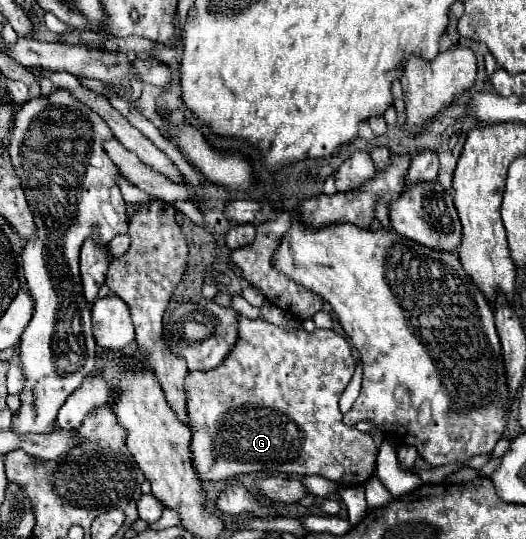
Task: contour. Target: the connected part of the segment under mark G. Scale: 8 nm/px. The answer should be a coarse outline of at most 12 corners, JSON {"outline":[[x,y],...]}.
{"outline":[[239,314],[225,360],[189,372],[193,466],[375,474],[343,422],[355,372],[333,330]]}

